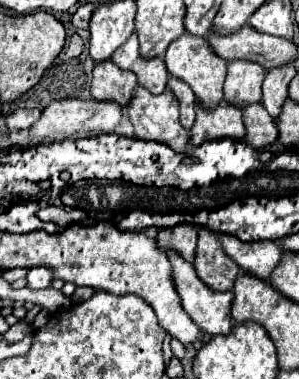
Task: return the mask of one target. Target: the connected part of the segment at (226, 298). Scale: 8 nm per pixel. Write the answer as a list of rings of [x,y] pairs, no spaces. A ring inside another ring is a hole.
[[[174,251],[168,253],[170,257],[170,263],[174,267],[174,283],[176,283],[176,289],[180,293],[180,299],[182,299],[182,307],[184,311],[190,315],[190,319],[206,333],[206,335],[226,335],[232,331],[234,323],[232,323],[232,317],[230,317],[230,307],[232,307],[232,299],[234,299],[234,293],[232,291],[212,291],[210,287],[206,287],[194,267],[190,263],[186,263],[184,259],[180,259]]]

